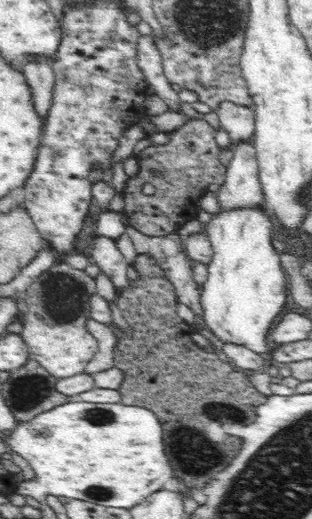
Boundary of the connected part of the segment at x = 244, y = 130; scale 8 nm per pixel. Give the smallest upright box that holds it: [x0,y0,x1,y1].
[215,101,254,142]

